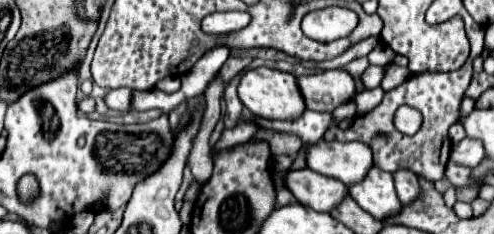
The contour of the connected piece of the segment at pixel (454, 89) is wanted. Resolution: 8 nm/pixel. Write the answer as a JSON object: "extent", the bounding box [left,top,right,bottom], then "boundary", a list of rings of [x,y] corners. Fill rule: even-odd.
{"extent":[325,71,461,183],"boundary":[[[459,71],[451,73],[419,73],[411,75],[403,85],[385,93],[383,101],[367,115],[355,117],[351,129],[341,131],[333,127],[325,133],[327,141],[363,141],[373,149],[375,165],[383,171],[409,169],[415,175],[435,183],[445,177],[445,165],[449,161],[451,145],[447,145],[447,131],[453,123],[461,119],[461,77]],[[401,105],[409,105],[423,115],[421,129],[415,135],[405,135],[397,131],[393,119]]]}

